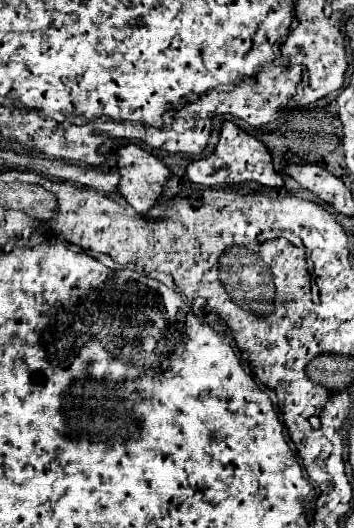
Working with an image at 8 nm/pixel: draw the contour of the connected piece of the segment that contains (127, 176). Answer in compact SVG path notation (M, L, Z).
M135 144L125 146L125 160L117 162L117 172L121 176L119 192L139 214L145 214L155 204L169 178L169 168Z

